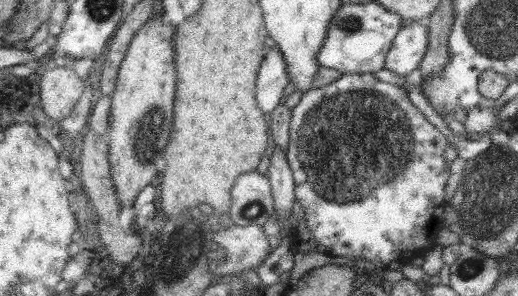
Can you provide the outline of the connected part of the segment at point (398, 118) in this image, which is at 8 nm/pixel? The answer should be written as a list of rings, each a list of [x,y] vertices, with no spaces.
[[[343,74],[333,83],[323,87],[314,87],[303,93],[299,103],[290,111],[289,145],[286,153],[289,167],[291,167],[294,179],[294,196],[305,209],[305,218],[309,230],[315,236],[318,245],[329,249],[329,254],[346,258],[367,258],[369,262],[385,264],[397,261],[402,264],[411,264],[416,258],[426,255],[433,244],[431,239],[433,232],[441,230],[444,226],[445,185],[449,177],[449,164],[445,160],[445,151],[448,149],[447,137],[430,123],[421,111],[413,105],[407,91],[403,87],[386,83],[377,79],[374,74]]]

